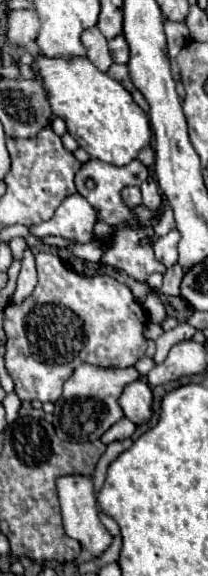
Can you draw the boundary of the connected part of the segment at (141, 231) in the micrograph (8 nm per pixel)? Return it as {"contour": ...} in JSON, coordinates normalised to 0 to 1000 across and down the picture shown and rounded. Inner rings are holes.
{"contour":[[[428,276],[370,297],[370,307],[361,307],[361,325],[438,352],[438,359],[466,366],[466,384],[505,387],[543,398],[534,429],[505,432],[476,457],[534,460],[572,470],[601,470],[620,481],[639,481],[659,488],[707,488],[707,481],[726,474],[793,474],[793,464],[736,443],[736,429],[726,425],[678,425],[678,415],[707,415],[707,411],[745,408],[745,398],[736,398],[745,394],[745,377],[774,377],[793,359],[774,356],[755,366],[726,366],[688,356],[659,356],[659,359],[620,363],[582,345],[591,325],[678,321],[707,307],[716,307],[707,290],[659,276],[630,280],[601,290],[553,290],[553,286],[524,286],[505,280],[476,280],[476,276]],[[639,380],[649,380],[649,387],[639,387]]]}

